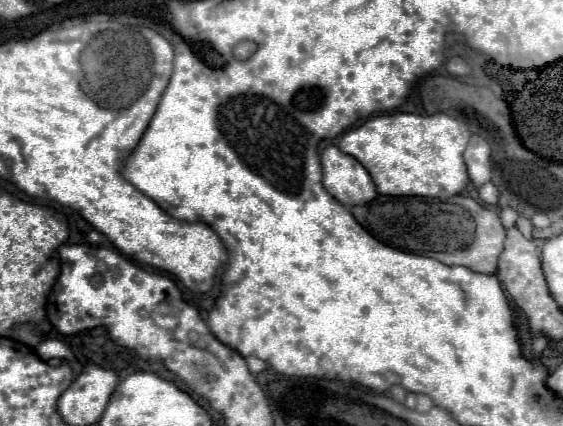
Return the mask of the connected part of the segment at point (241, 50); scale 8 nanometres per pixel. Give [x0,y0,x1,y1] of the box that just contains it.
[233,42,257,60]

